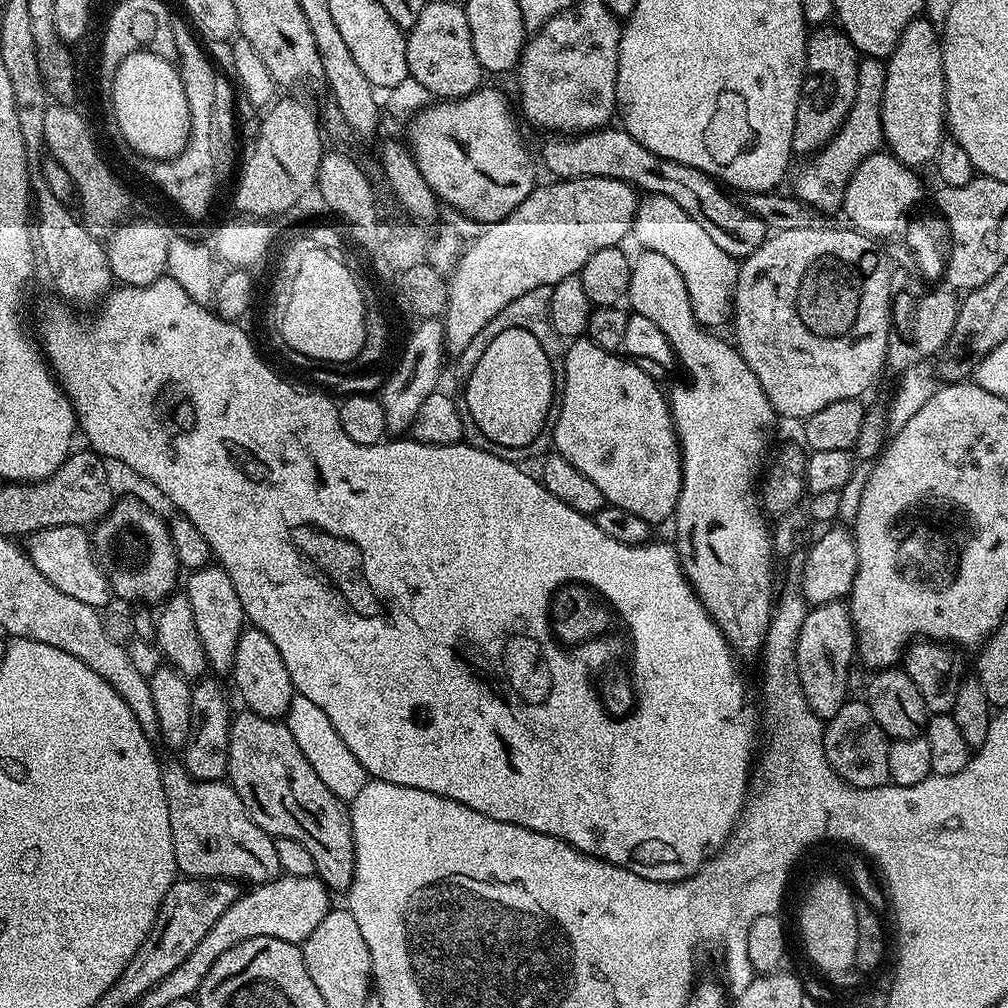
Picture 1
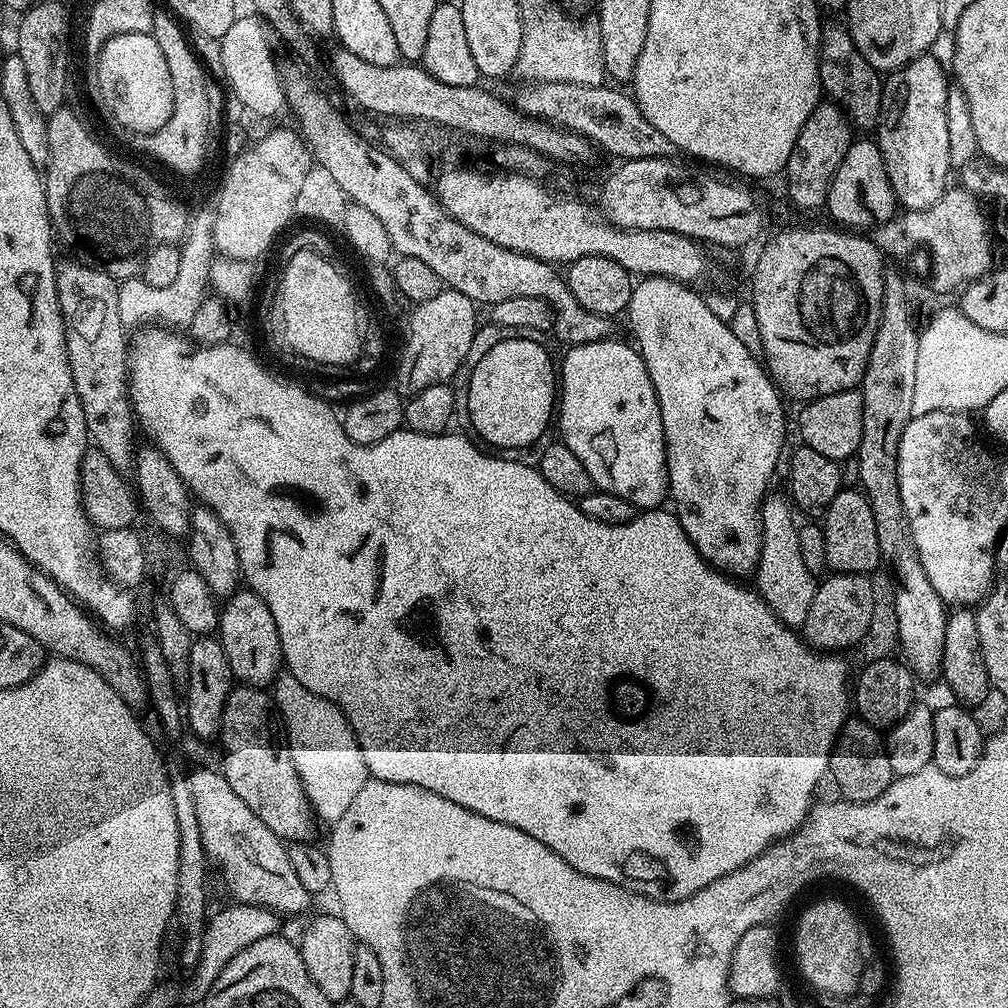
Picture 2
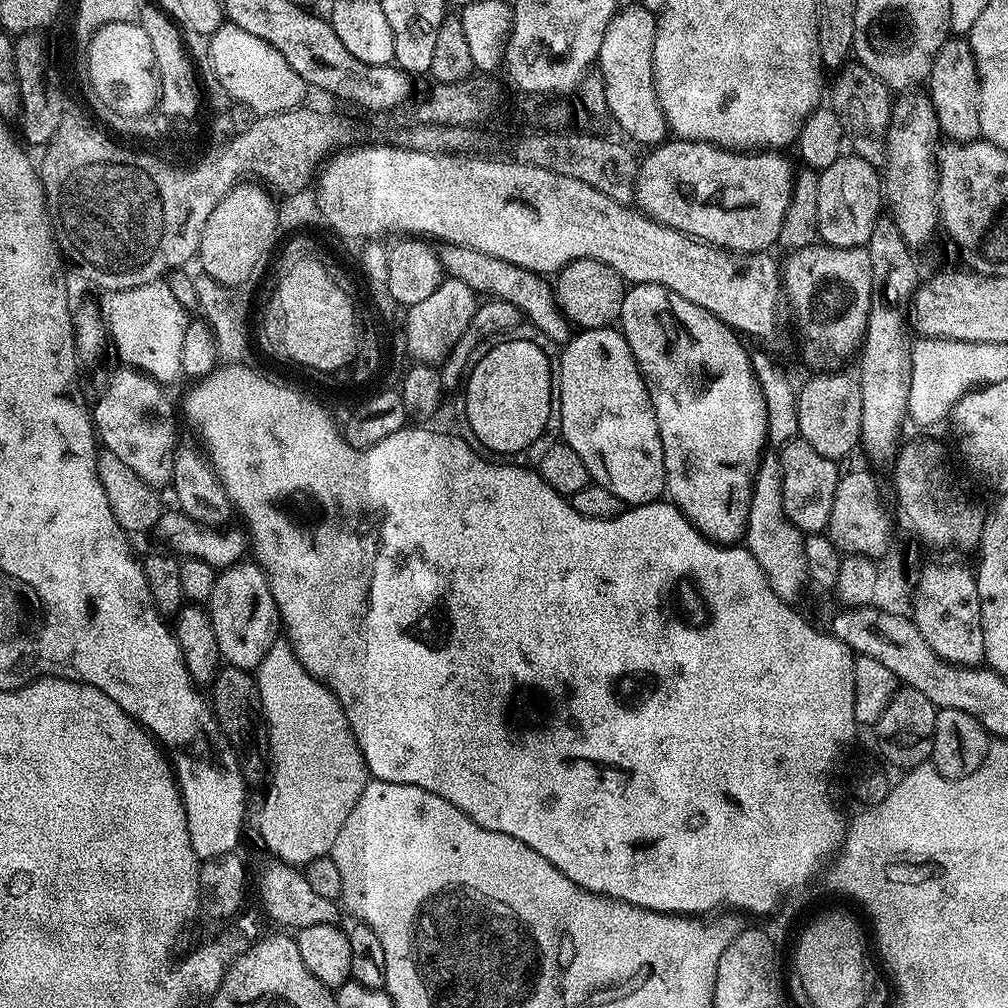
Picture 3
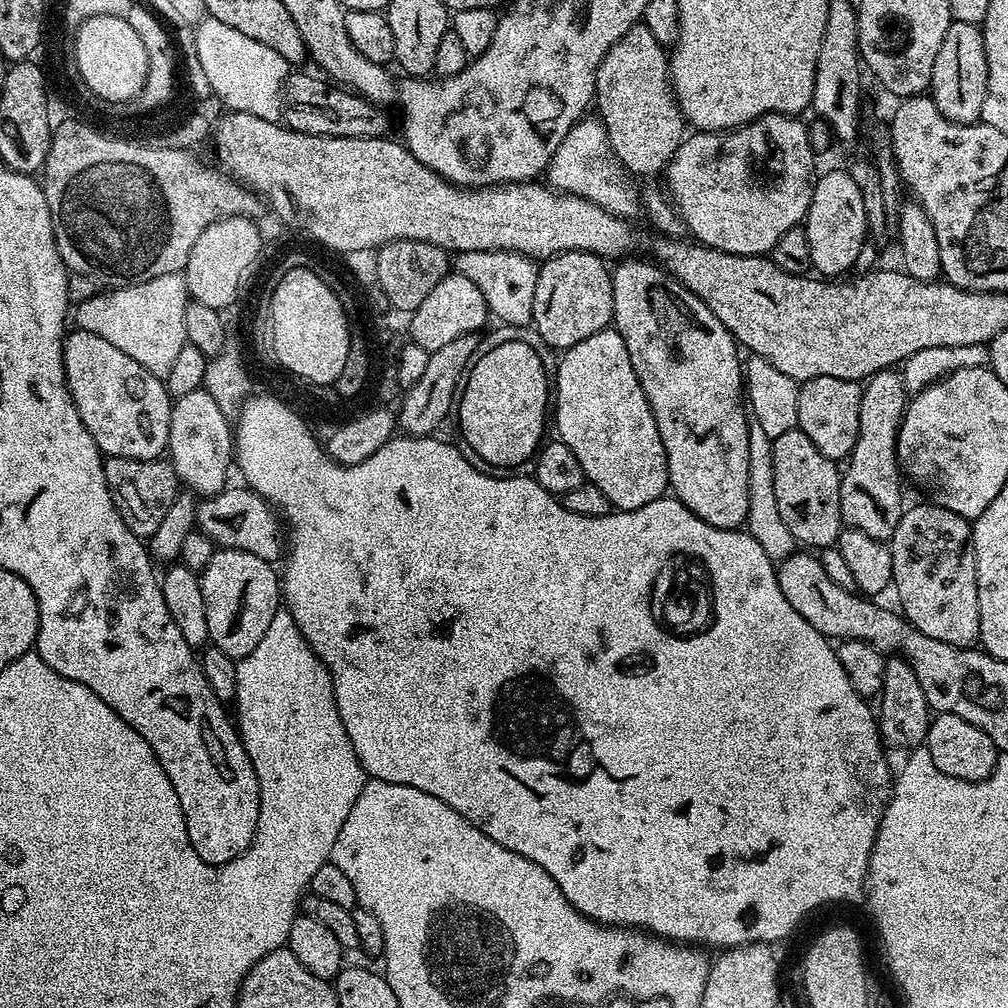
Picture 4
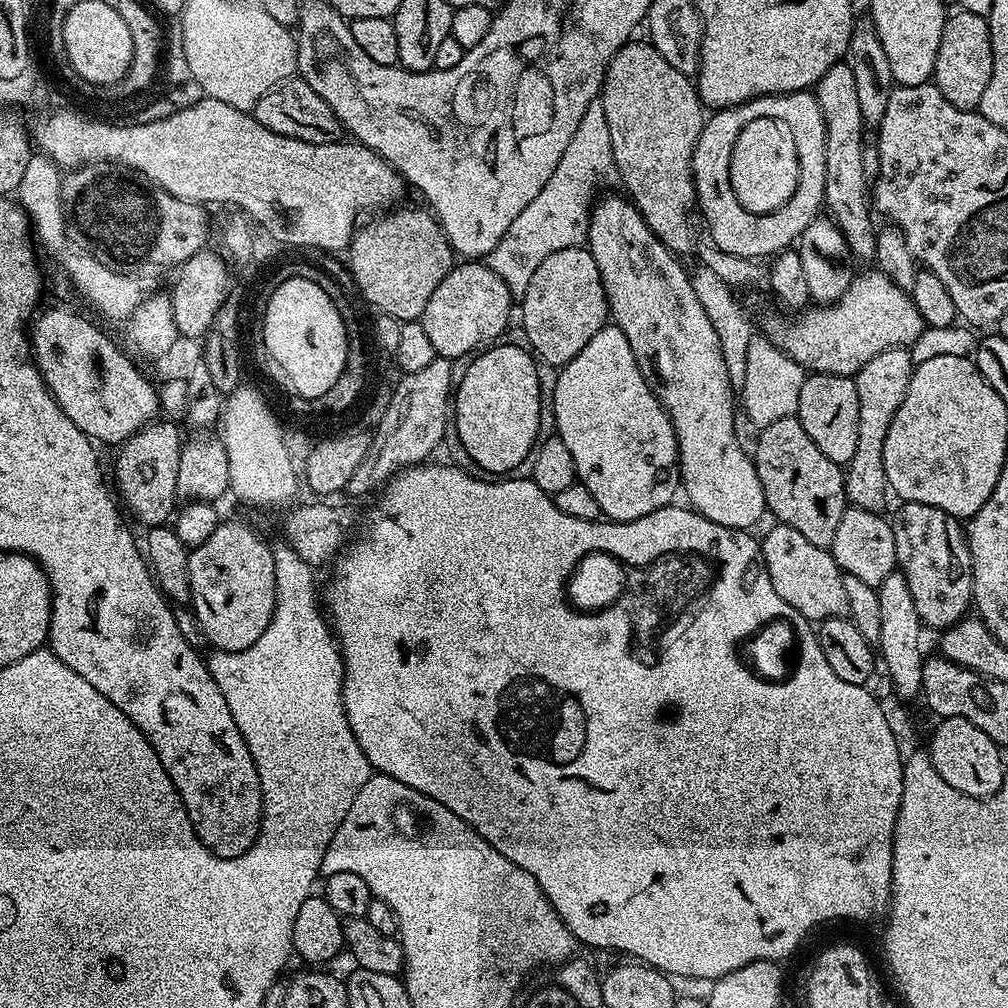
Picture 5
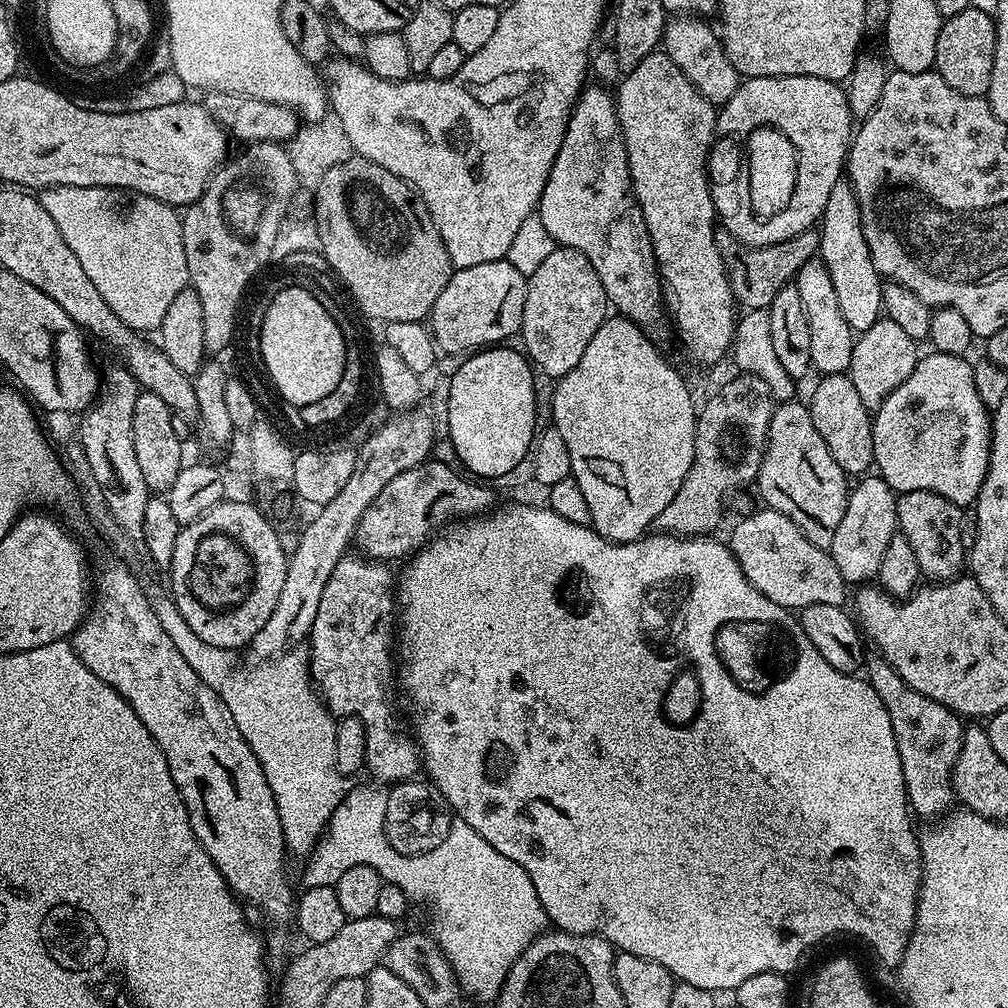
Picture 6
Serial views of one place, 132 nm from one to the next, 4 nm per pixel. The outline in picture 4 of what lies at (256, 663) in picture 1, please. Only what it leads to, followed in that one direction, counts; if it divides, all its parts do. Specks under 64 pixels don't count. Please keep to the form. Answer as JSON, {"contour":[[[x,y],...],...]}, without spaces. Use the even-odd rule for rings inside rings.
{"contour":[[[220,548],[210,558],[210,562],[199,573],[200,585],[202,586],[202,602],[206,602],[206,626],[208,627],[209,641],[218,650],[226,655],[239,658],[248,656],[258,642],[262,642],[262,634],[273,620],[274,614],[282,606],[282,580],[271,563],[258,554],[246,554],[246,550],[237,548]]]}

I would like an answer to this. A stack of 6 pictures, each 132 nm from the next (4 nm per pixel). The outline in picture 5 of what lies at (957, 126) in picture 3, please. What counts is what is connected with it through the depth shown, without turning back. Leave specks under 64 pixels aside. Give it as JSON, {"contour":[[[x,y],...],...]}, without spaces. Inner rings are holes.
{"contour":[[[956,10],[953,16],[951,13],[944,22],[942,42],[938,42],[934,73],[935,86],[946,102],[959,108],[979,109],[982,94],[986,94],[986,86],[990,86],[993,66],[992,39],[987,19],[963,10]]]}

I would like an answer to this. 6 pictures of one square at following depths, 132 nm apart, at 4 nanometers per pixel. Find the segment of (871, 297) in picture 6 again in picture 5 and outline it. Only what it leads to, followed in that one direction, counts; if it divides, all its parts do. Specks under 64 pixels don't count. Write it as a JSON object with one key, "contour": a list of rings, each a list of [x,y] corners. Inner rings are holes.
{"contour":[[[838,62],[826,70],[823,78],[816,83],[814,95],[826,126],[824,203],[827,213],[842,230],[853,257],[875,257],[877,229],[872,228],[874,212],[870,207],[870,180],[864,177],[866,125],[862,118],[862,106],[858,106],[858,85],[854,82],[851,63]]]}

